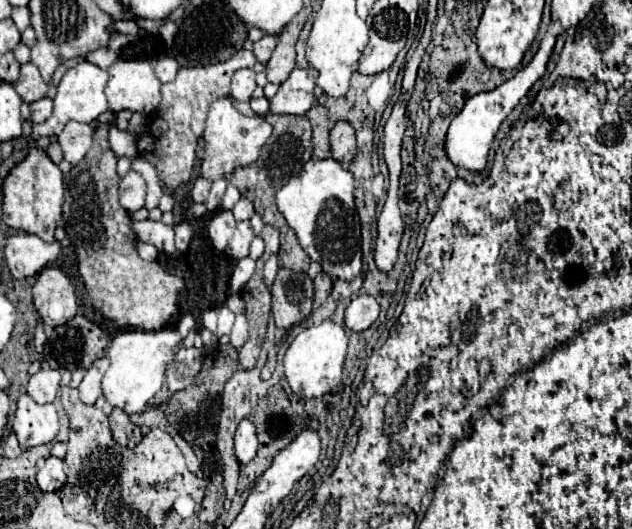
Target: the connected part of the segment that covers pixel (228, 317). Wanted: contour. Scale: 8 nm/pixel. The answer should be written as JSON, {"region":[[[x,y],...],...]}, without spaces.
{"region":[[[222,307],[218,311],[218,329],[216,329],[216,333],[218,335],[230,335],[232,325],[234,325],[234,313],[228,307]]]}

